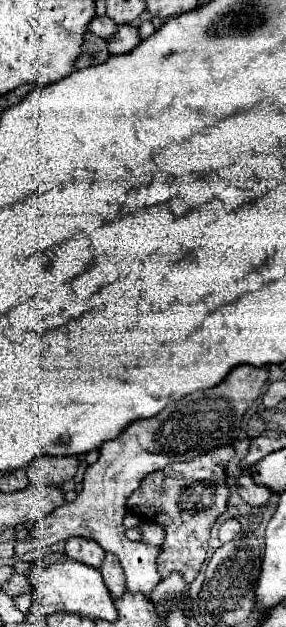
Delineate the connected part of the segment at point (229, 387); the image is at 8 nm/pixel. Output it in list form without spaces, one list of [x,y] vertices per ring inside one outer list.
[[[248,364],[236,366],[218,386],[202,392],[194,392],[168,404],[154,418],[146,418],[140,422],[132,422],[122,436],[116,440],[108,440],[100,446],[100,458],[96,464],[88,466],[82,482],[82,492],[74,502],[58,506],[52,514],[42,518],[36,528],[30,532],[30,538],[24,542],[16,542],[16,556],[24,556],[30,550],[52,546],[60,540],[68,540],[72,536],[82,536],[98,542],[106,552],[118,556],[124,574],[126,588],[132,594],[144,594],[150,600],[152,590],[160,582],[160,574],[156,572],[156,556],[160,552],[158,546],[150,546],[144,542],[132,542],[124,536],[122,518],[128,512],[126,498],[138,488],[140,480],[164,466],[192,460],[200,454],[206,454],[218,446],[232,444],[240,436],[240,422],[244,412],[252,402],[260,396],[262,386],[268,380],[266,368],[254,368]]]

